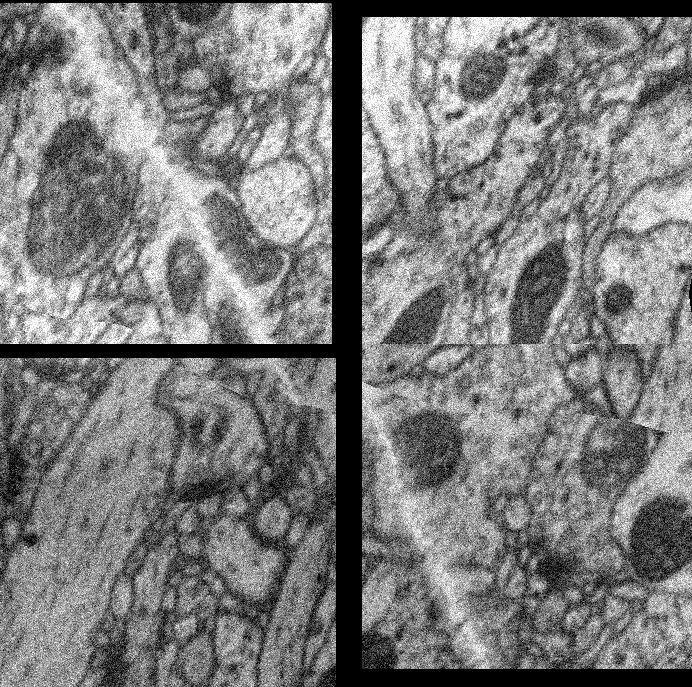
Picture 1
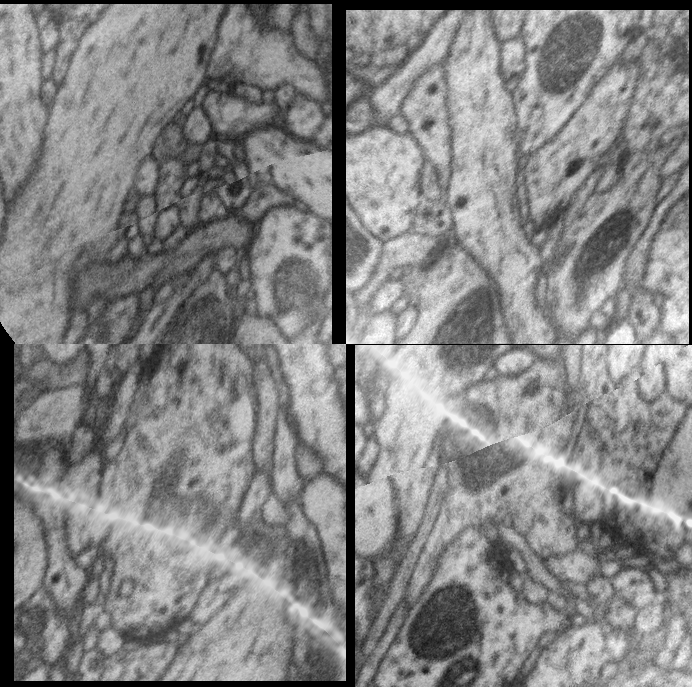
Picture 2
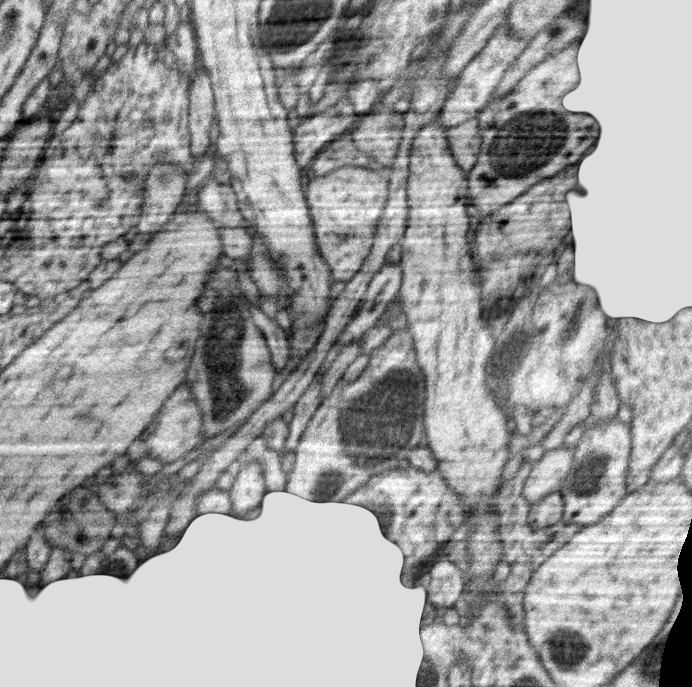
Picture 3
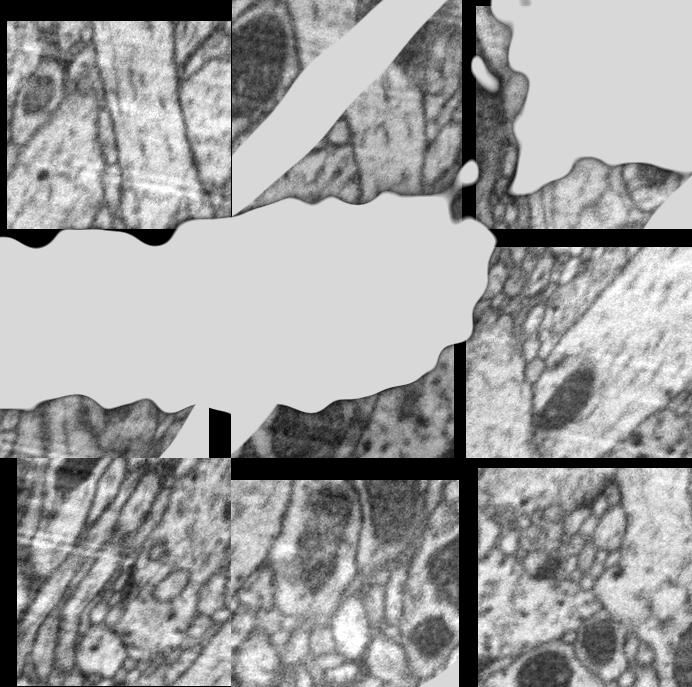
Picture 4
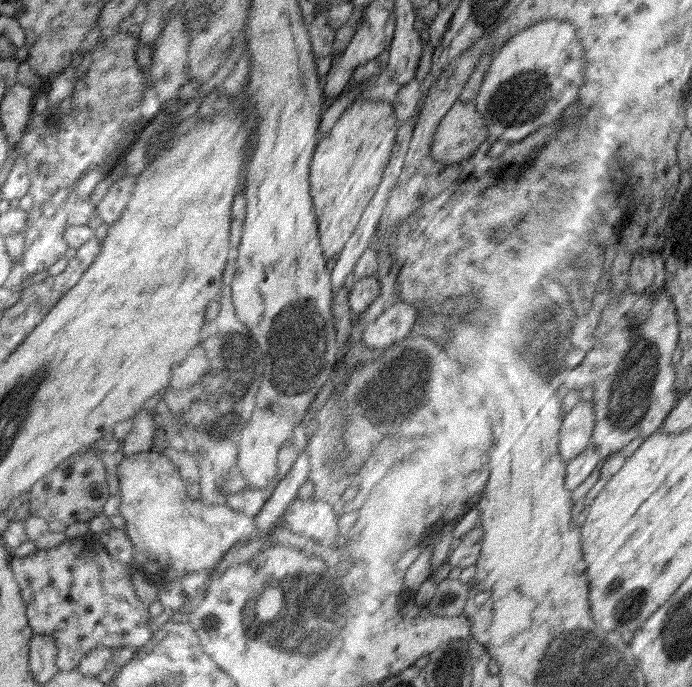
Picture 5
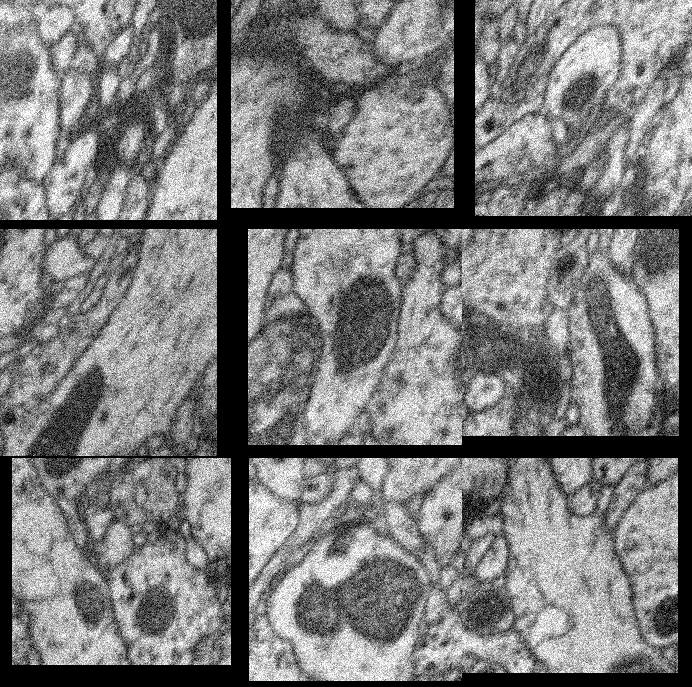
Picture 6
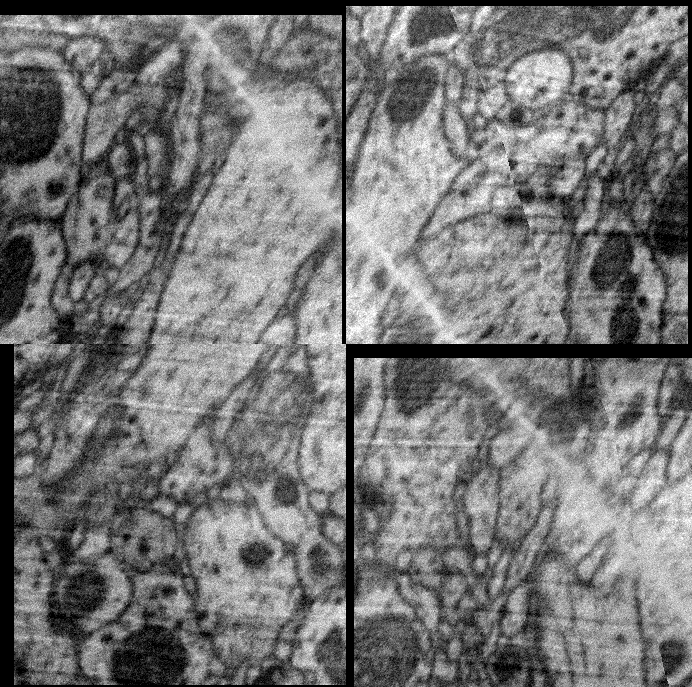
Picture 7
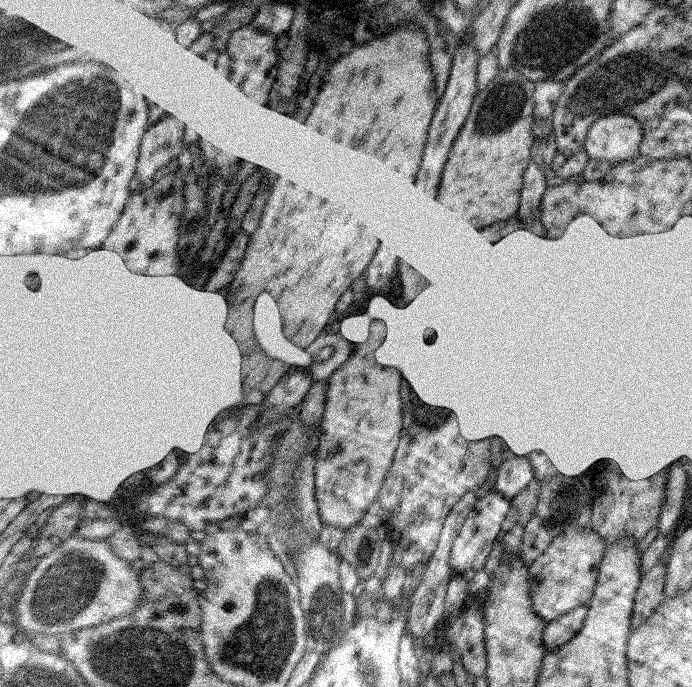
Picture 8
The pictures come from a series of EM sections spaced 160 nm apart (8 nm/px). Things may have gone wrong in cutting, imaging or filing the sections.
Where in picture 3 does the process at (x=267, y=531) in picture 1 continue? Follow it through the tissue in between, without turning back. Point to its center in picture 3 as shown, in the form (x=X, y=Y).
(x=248, y=492)

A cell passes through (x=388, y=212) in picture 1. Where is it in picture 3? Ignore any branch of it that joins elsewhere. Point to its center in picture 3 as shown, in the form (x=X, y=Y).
(x=378, y=132)

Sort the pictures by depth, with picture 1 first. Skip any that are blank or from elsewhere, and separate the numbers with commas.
1, 2, 3, 4, 5, 6, 7, 8

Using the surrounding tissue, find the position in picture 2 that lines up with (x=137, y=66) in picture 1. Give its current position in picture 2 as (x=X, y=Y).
(x=259, y=361)

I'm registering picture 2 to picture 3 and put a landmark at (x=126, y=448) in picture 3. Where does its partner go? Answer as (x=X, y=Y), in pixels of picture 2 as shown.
(x=202, y=79)

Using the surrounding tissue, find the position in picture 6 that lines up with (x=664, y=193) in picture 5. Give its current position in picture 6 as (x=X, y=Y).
(x=676, y=203)

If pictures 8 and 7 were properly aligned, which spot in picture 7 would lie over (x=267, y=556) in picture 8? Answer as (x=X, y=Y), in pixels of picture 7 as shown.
(x=248, y=530)

